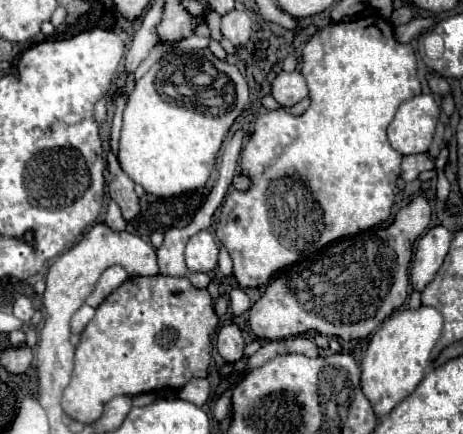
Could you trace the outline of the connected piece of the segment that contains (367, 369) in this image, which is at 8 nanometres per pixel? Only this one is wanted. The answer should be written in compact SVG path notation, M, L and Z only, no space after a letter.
M421 305L417 309L401 309L387 317L381 329L371 337L367 353L361 361L361 387L371 401L377 417L387 415L397 403L401 403L425 375L431 361L431 351L441 335L443 315L435 307Z

